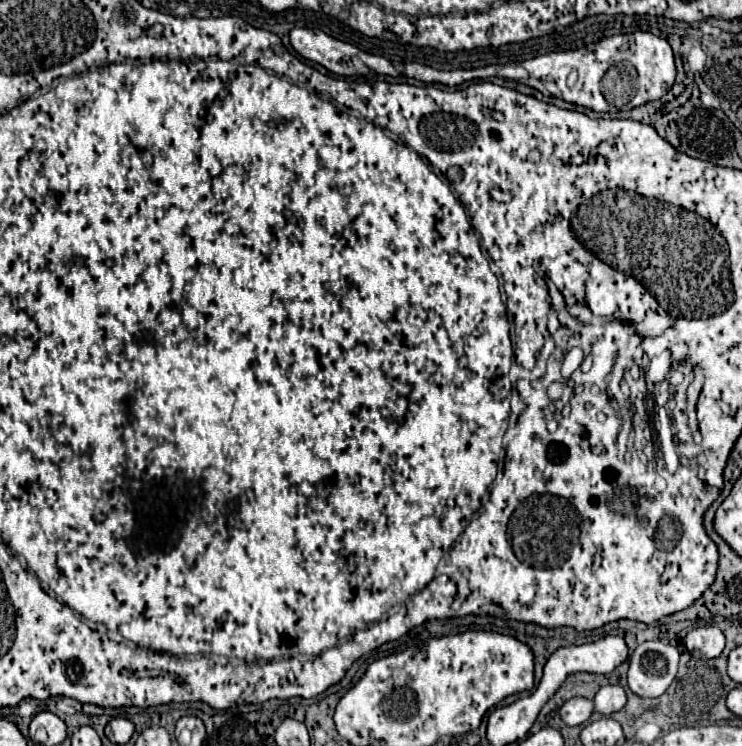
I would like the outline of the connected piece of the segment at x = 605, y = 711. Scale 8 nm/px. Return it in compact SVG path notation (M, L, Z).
M605 685L595 695L593 703L595 703L595 711L599 711L601 715L611 715L625 707L627 695L621 685Z

